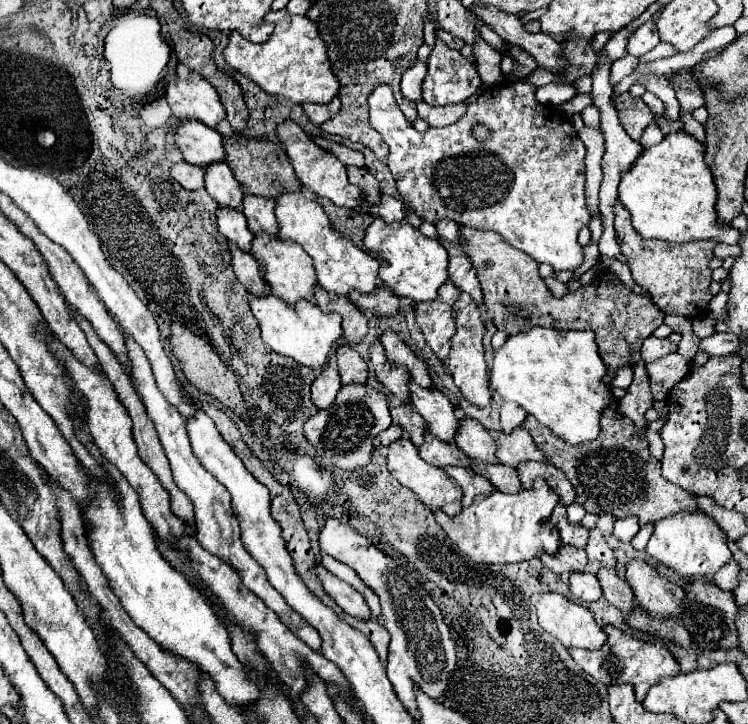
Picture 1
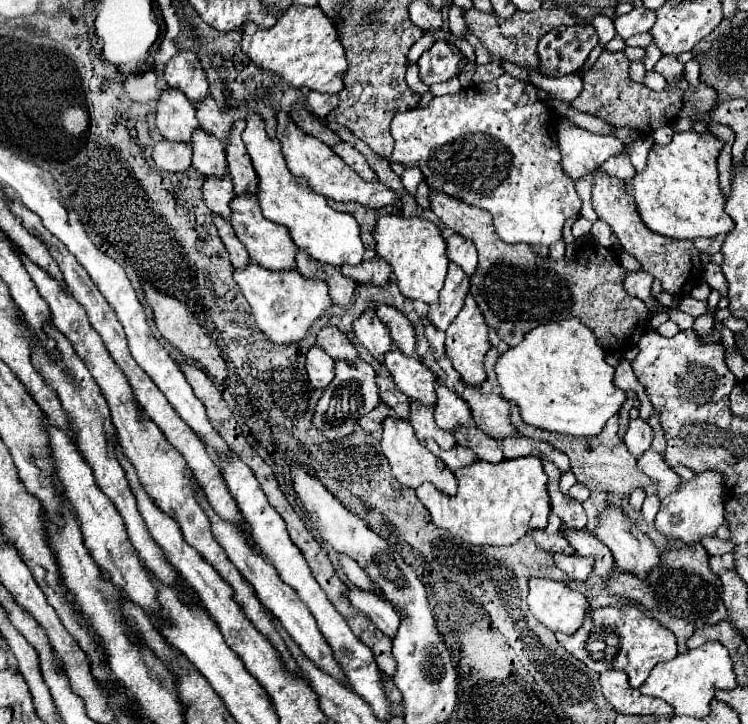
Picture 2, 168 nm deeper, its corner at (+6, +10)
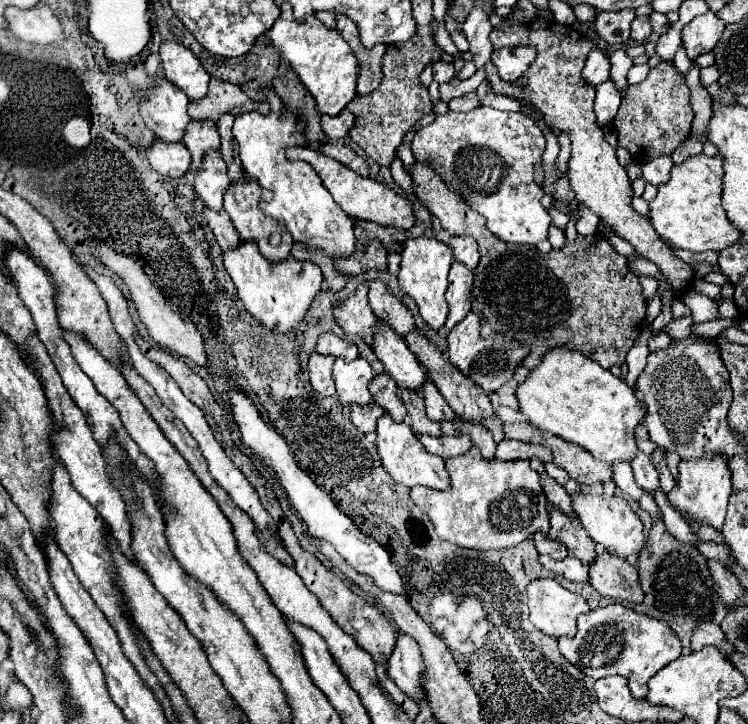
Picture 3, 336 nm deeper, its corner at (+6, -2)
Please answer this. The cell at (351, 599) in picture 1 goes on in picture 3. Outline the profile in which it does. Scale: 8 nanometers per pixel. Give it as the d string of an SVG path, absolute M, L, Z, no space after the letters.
M398 636L396 648L388 662L388 674L396 682L396 686L406 692L414 702L426 698L426 690L422 686L426 666L420 658L420 650L414 644L412 636Z

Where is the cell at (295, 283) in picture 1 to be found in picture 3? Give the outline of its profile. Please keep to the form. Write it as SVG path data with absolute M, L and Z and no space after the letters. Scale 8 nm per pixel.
M242 172L242 176L236 182L230 182L230 186L224 192L224 210L230 214L236 232L240 234L242 240L254 238L260 246L260 252L264 258L268 260L284 260L290 256L290 248L292 248L292 236L290 232L286 232L284 224L278 224L278 220L274 220L272 216L266 216L260 210L260 196L262 196L262 188L258 188L258 182L254 178L250 178L246 172Z

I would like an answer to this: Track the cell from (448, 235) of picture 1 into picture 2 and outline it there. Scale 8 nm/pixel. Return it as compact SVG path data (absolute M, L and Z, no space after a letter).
M420 182L420 186L418 186L416 202L418 202L418 206L420 206L422 210L428 210L428 208L430 208L430 188L428 188L424 182Z

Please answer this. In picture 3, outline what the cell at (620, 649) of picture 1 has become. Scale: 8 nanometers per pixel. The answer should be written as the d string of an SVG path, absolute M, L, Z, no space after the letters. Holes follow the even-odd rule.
M610 604L604 608L590 610L578 616L578 632L574 638L560 638L562 656L572 662L586 676L598 680L604 676L624 676L630 682L630 690L636 698L644 698L648 694L648 680L666 664L680 656L680 640L672 632L672 628L658 618L634 612L622 604ZM604 634L612 634L612 642L604 640ZM623 640L622 648L620 642Z

